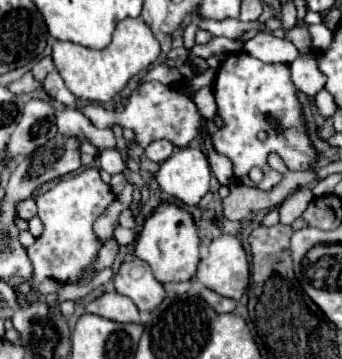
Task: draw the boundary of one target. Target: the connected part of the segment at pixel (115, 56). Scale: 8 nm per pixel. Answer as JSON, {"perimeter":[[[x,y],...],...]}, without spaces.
{"perimeter":[[[125,19],[119,21],[113,31],[113,41],[101,49],[91,51],[87,47],[57,41],[53,45],[53,63],[65,81],[67,89],[81,101],[109,103],[115,95],[123,91],[131,77],[147,69],[159,57],[159,41],[153,37],[149,25],[143,19]]]}

